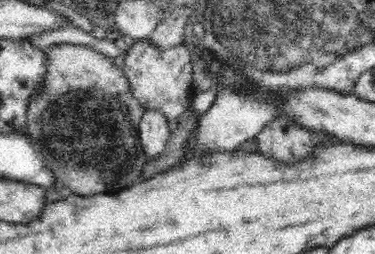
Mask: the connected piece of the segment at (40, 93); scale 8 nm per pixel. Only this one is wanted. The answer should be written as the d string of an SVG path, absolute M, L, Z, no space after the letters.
M57 44L49 47L47 50L47 77L45 83L43 83L41 89L37 89L31 95L29 105L27 105L27 134L29 134L31 142L34 143L36 149L47 161L47 167L55 174L55 179L61 181L65 187L69 187L73 194L80 196L115 194L139 181L143 165L148 161L148 157L145 155L143 146L141 146L141 142L139 141L139 121L141 121L144 111L145 108L141 106L141 103L135 99L133 92L131 92L131 86L129 86L125 72L113 64L112 58L108 58L89 46Z

